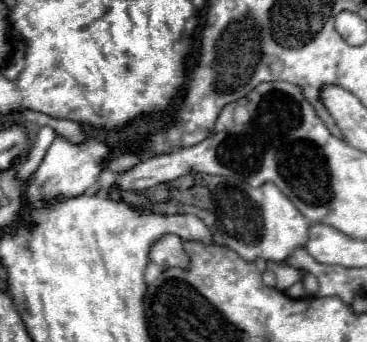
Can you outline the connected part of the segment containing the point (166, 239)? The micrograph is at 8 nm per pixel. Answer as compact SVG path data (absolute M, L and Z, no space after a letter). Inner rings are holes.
M163 235L159 241L155 241L149 249L149 259L161 265L163 269L169 269L169 267L187 269L189 267L189 257L183 249L181 237L177 235Z

